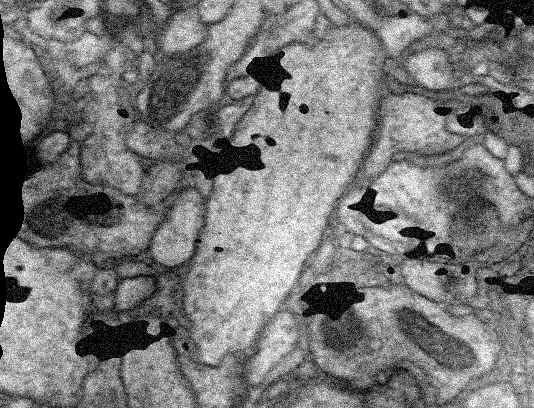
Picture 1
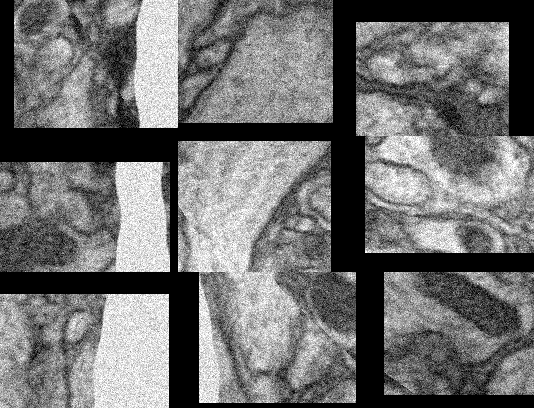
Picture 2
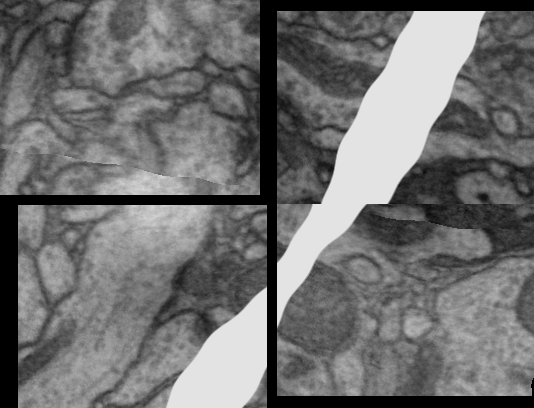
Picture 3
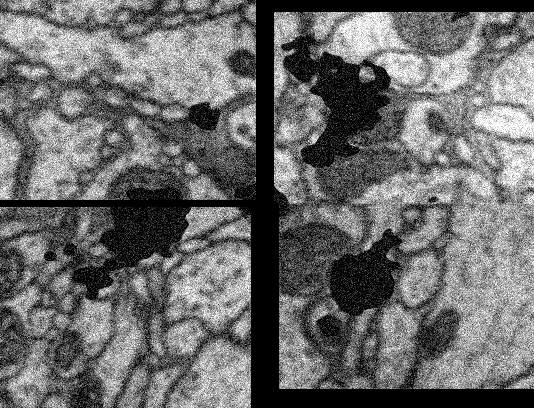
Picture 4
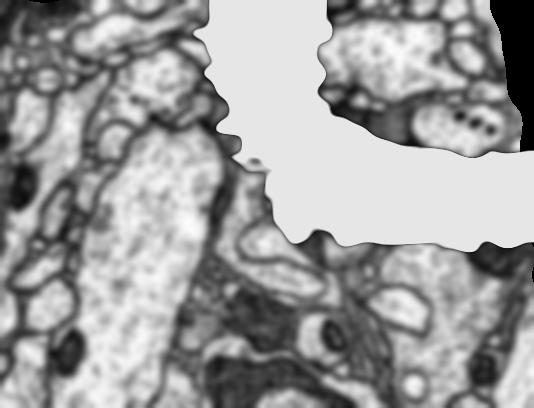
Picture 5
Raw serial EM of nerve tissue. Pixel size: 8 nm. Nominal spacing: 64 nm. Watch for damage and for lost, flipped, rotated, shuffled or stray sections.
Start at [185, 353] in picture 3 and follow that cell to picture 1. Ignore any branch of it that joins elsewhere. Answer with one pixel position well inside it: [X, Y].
[277, 340]

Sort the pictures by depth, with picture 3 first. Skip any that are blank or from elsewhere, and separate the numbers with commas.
3, 4, 5, 2, 1

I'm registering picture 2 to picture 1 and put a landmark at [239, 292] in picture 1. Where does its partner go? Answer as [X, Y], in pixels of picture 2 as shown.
[266, 296]

